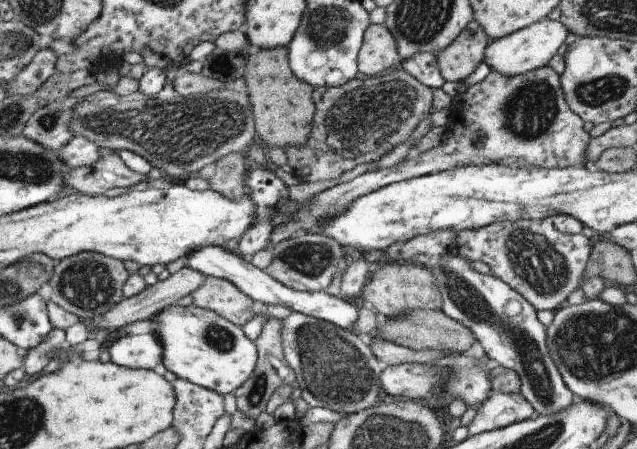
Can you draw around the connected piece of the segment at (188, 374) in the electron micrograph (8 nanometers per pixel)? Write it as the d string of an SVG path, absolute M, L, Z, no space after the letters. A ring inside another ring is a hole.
M174 303L169 307L166 307L161 313L157 313L155 316L155 321L157 322L155 325L155 329L153 332L159 337L163 346L163 359L162 359L162 370L164 372L170 372L176 376L176 379L184 379L194 384L197 384L201 387L206 387L207 389L219 392L220 394L228 394L228 392L233 393L237 388L240 388L254 373L259 361L259 347L255 343L255 341L250 340L246 334L244 334L244 330L240 325L232 322L231 319L227 319L223 317L221 314L218 314L218 311L204 308L198 306L196 304L189 306L180 306L180 304Z

